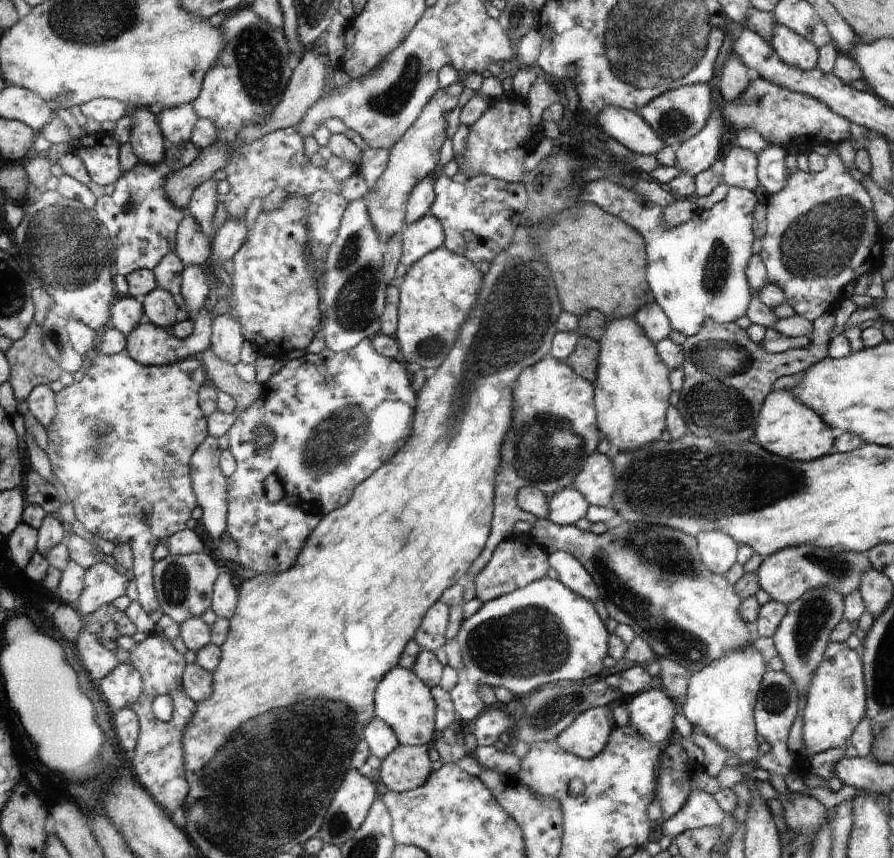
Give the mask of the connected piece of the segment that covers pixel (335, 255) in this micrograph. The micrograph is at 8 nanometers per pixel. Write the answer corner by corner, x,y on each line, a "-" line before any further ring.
365,199
348,202
337,240
328,248
323,274
321,305
325,314
325,346
339,353
354,348
361,340
372,339
381,332
387,282
382,270
384,247
381,236
372,226

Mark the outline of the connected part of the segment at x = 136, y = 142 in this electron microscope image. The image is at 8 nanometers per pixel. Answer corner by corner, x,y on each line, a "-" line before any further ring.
137,108
133,114
136,125
133,128
131,143
134,145
142,163
157,165
165,160
167,141
159,116
150,108

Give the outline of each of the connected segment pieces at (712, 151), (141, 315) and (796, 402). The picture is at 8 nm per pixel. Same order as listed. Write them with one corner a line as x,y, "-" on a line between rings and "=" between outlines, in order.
714,101
713,117
701,133
682,142
681,147
675,151
676,167
684,173
696,177
704,173
712,164
716,164
720,152
720,136
722,136
722,116
718,114
718,102
=
130,295
119,296
112,307
112,320
117,329
131,335
142,322
147,320
145,303
=
791,389
774,390
765,399
754,438
771,454
794,461
814,461
834,451
836,440
832,428
812,407
802,403

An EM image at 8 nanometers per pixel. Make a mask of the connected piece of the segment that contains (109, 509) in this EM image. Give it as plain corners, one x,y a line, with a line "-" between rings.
103,352
92,365
87,366
84,378
80,382
75,382
70,386
65,386
58,394
58,414
56,420
47,428
49,446
46,450
49,458
52,458
55,476
66,488
69,500
77,510
77,518
85,528
107,540
118,543
130,543
134,549
134,579
138,588
140,604
150,613
150,616
158,624
166,614
162,606
161,598
158,596
157,585
155,582
155,552
163,540
169,539
172,535
188,529
188,522
192,520
194,510
199,506
199,498
195,490
193,481
193,456
201,448
205,440
211,435
208,430
208,418
205,410
201,407
201,390
210,384
210,378
206,365
200,356
187,358
186,360
171,365
148,366
132,358
127,352
114,356
108,356

